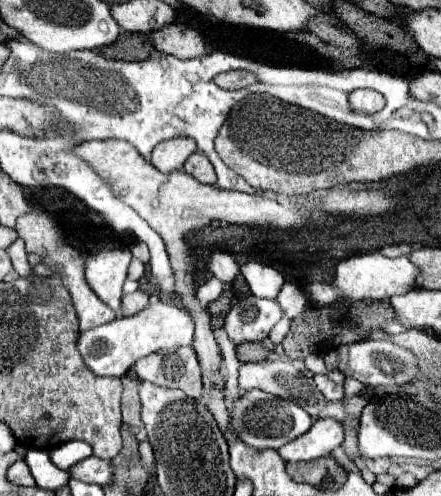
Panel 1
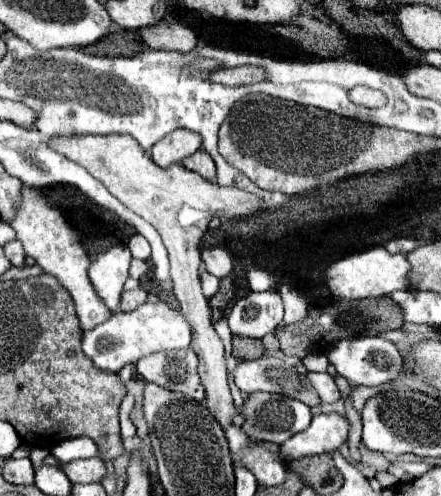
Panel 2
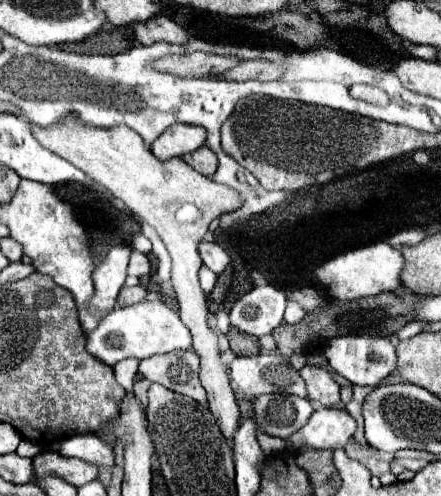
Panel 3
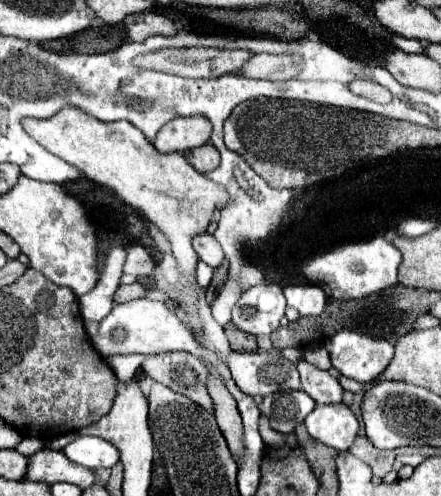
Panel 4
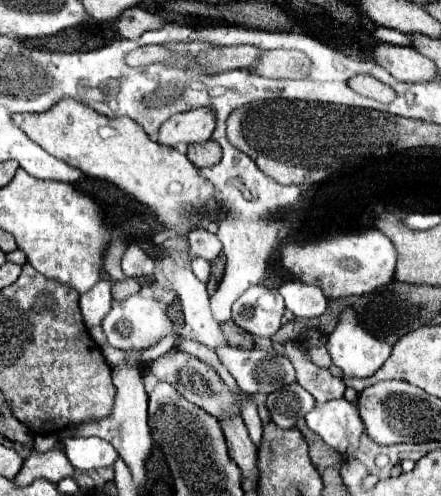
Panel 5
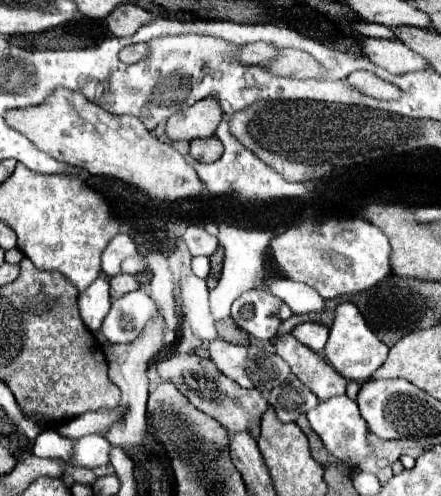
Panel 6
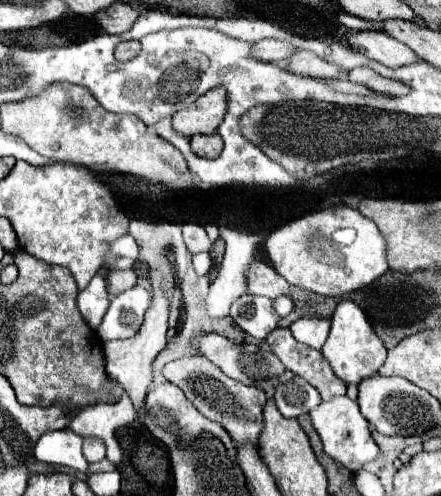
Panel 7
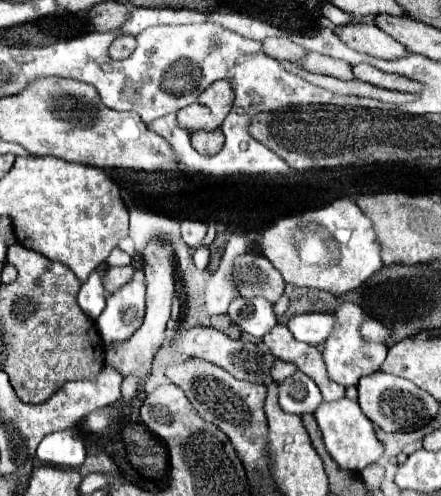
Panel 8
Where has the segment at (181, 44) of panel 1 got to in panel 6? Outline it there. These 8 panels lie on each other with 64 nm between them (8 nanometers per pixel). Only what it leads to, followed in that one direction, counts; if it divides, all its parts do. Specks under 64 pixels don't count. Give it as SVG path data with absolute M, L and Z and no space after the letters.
M120 4L112 16L104 18L104 24L114 36L132 36L142 24L150 22L150 18L152 16L136 4Z

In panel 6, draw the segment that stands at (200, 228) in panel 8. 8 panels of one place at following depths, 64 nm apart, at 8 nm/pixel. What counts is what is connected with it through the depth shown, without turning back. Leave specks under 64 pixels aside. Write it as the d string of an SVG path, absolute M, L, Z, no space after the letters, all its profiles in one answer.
M188 226L184 232L184 242L192 256L210 256L218 248L218 238L210 236L202 226Z

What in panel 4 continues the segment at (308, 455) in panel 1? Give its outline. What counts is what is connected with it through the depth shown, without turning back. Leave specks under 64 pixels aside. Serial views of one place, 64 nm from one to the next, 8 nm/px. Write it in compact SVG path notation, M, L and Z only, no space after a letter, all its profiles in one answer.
M324 404L316 406L304 420L308 434L336 450L348 450L360 430L358 418L346 404Z

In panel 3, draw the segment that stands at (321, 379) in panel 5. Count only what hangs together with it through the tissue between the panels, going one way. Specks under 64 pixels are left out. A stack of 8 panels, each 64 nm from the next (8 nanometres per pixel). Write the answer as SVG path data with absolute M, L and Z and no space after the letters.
M304 366L300 370L300 376L306 382L308 398L320 402L322 406L336 406L340 404L340 386L332 380L330 372L326 368L318 366Z

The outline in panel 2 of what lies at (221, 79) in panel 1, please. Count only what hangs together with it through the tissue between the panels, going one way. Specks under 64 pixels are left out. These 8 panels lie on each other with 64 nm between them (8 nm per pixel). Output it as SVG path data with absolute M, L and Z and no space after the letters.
M236 66L236 68L222 68L210 74L212 82L220 82L224 86L242 86L252 82L266 80L268 74L260 66Z

